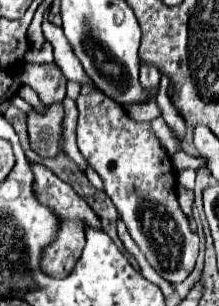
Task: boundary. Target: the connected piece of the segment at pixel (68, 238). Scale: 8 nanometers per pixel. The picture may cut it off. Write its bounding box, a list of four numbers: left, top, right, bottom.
[31,163,101,279]

